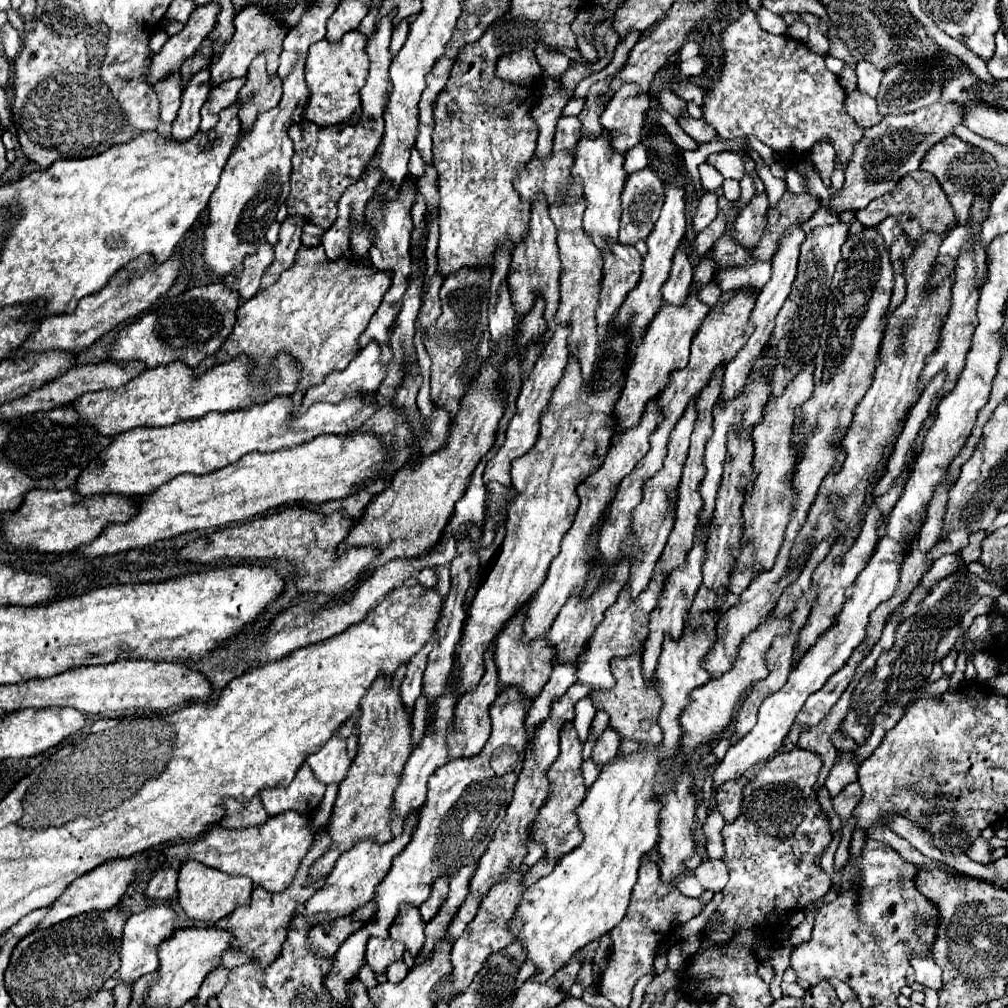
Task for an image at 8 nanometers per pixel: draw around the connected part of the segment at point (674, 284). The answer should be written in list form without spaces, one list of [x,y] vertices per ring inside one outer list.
[[[680,245],[680,249],[676,251],[676,257],[672,261],[672,273],[662,289],[664,303],[668,303],[668,305],[682,307],[688,299],[688,293],[692,287],[692,273],[694,273],[694,267],[692,267],[688,255],[690,255],[690,247]]]

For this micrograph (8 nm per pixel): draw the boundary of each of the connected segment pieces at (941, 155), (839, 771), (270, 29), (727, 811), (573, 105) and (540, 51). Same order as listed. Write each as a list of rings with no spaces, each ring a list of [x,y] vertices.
[[[950,135],[944,141],[940,141],[938,145],[934,145],[924,155],[924,161],[920,163],[920,169],[932,173],[938,179],[944,193],[948,195],[948,201],[954,207],[954,213],[956,213],[956,219],[958,219],[960,225],[968,223],[970,211],[972,211],[972,205],[974,205],[976,199],[990,201],[998,193],[1000,185],[1004,183],[996,159],[990,153],[962,141],[956,135]]]
[[[838,751],[838,763],[834,763],[824,787],[828,789],[830,799],[834,799],[848,783],[858,779],[858,765],[860,765],[860,757],[856,755],[856,751]]]
[[[250,5],[248,9],[242,9],[236,17],[234,17],[234,35],[230,39],[230,43],[224,47],[222,57],[218,59],[216,65],[212,65],[210,69],[210,89],[214,89],[216,85],[234,79],[234,77],[246,77],[246,71],[252,63],[254,57],[264,55],[266,63],[268,63],[268,75],[272,77],[278,69],[278,55],[282,49],[282,39],[286,35],[286,29],[280,27],[270,15],[262,13],[258,7]]]
[[[736,779],[736,781],[728,781],[728,785],[722,785],[716,793],[714,793],[714,801],[722,813],[722,817],[726,819],[726,823],[732,823],[738,813],[740,813],[740,805],[742,805],[742,791],[748,785],[748,779]]]
[[[573,96],[562,111],[561,116],[578,116],[583,109],[585,99]]]
[[[542,41],[536,43],[534,53],[546,77],[560,79],[560,75],[570,67],[571,60],[568,57],[559,52],[548,51]]]

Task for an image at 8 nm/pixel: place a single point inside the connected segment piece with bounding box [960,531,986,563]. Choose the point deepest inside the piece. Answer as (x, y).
(971, 552)

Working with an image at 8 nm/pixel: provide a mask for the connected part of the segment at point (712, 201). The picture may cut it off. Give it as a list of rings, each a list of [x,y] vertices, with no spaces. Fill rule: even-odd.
[[[706,193],[702,199],[700,199],[700,207],[698,207],[698,213],[694,217],[694,223],[692,223],[692,231],[698,235],[700,231],[704,231],[714,219],[716,219],[716,213],[718,213],[718,195],[716,193]]]

